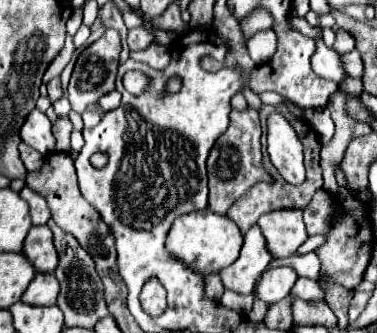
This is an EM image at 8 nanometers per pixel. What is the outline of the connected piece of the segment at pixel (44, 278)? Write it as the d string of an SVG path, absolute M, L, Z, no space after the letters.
M36 274L30 286L24 292L22 302L34 304L34 306L50 306L56 304L56 296L60 292L58 280L54 274Z

